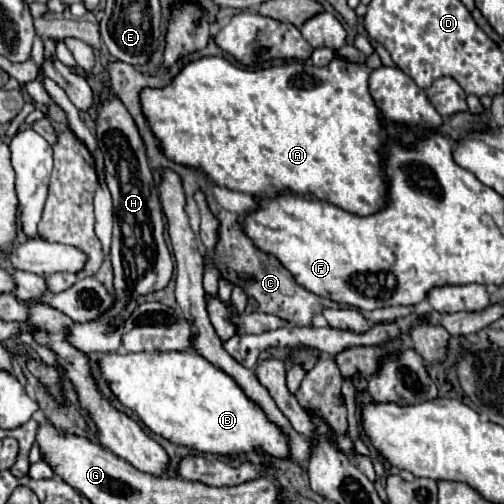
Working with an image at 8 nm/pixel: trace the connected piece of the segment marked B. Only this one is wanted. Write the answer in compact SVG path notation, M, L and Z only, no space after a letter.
M167 352L167 354L105 354L99 360L99 370L103 378L109 382L113 394L121 400L123 406L133 410L141 422L151 428L155 434L167 438L169 442L187 446L195 452L217 454L217 456L233 456L247 454L259 450L273 458L289 458L289 436L281 432L277 424L273 424L263 408L249 400L243 388L223 370L213 366L209 360L199 356L197 352Z

